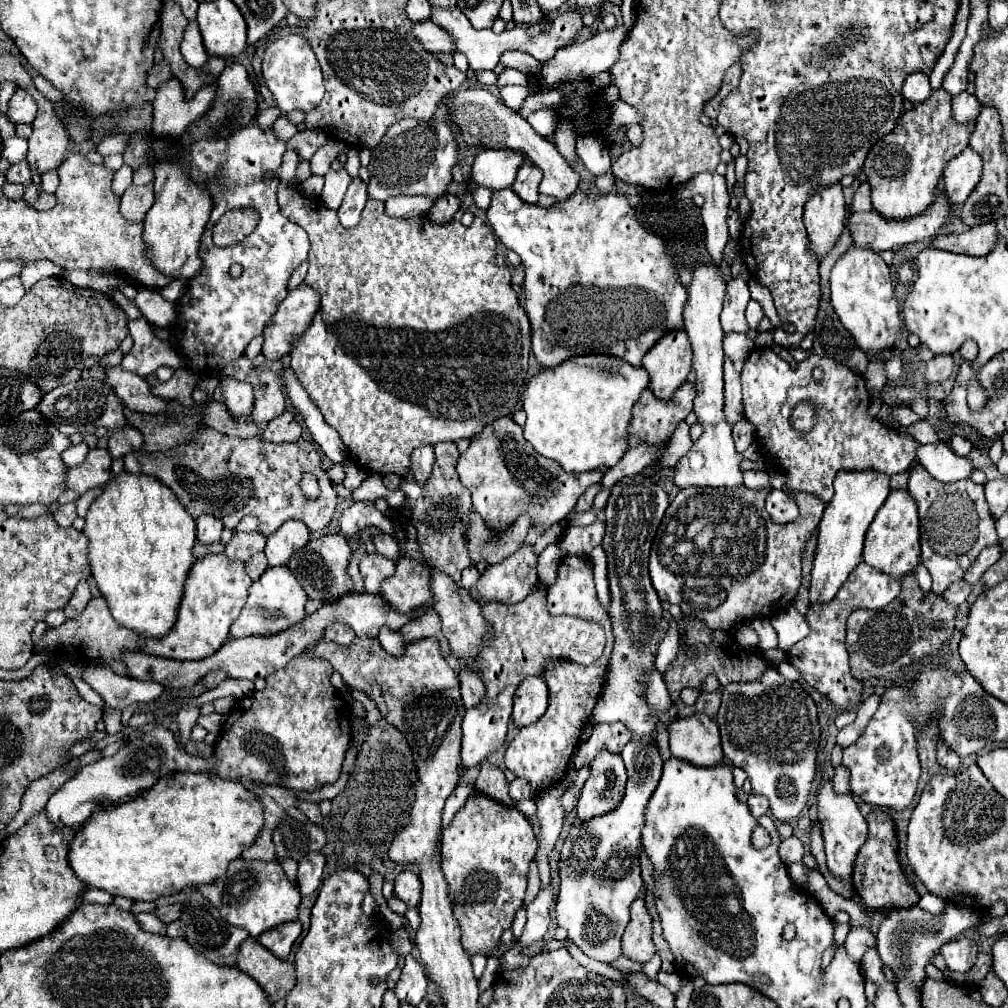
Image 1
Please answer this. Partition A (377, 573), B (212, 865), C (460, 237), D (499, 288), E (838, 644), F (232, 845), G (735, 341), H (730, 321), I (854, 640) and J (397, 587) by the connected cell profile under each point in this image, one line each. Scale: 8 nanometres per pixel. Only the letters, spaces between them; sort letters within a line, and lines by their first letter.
A
B F
C D
E
G
H
I
J

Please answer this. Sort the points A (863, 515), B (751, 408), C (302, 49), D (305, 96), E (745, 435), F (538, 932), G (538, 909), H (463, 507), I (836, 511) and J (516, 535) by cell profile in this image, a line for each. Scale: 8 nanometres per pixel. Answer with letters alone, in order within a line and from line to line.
A I
B
C D
E
F G
H
J

